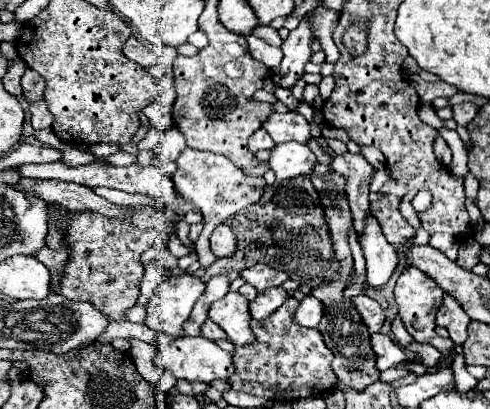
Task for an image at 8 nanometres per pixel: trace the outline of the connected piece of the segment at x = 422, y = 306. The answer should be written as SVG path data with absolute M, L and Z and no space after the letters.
M410 267L406 271L400 273L396 289L394 289L394 299L398 305L398 315L404 321L404 327L408 329L408 333L418 341L418 343L428 343L432 347L436 347L442 353L442 361L446 367L452 365L452 349L454 343L452 339L442 339L440 335L436 335L436 313L442 305L444 299L444 291L440 291L440 287L436 287L436 283L432 283L432 279L428 279L428 275L424 275L420 269Z

